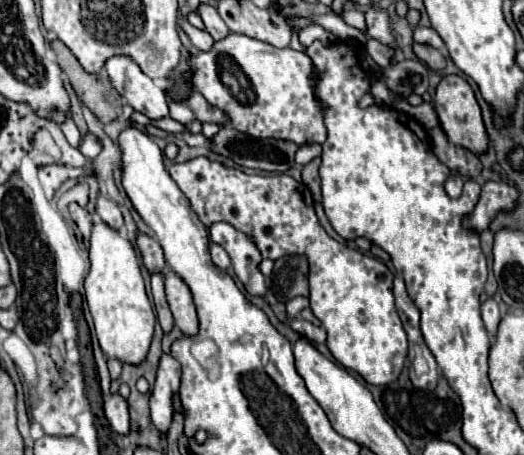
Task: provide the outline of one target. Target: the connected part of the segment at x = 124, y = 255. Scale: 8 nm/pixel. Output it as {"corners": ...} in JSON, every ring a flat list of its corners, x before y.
{"corners":[[95,222,91,232,89,260,91,270,85,278,85,300,93,316,101,350,109,358,117,358,127,364,141,364,153,338,155,312,145,292,135,248,123,232,111,228,109,224]]}

